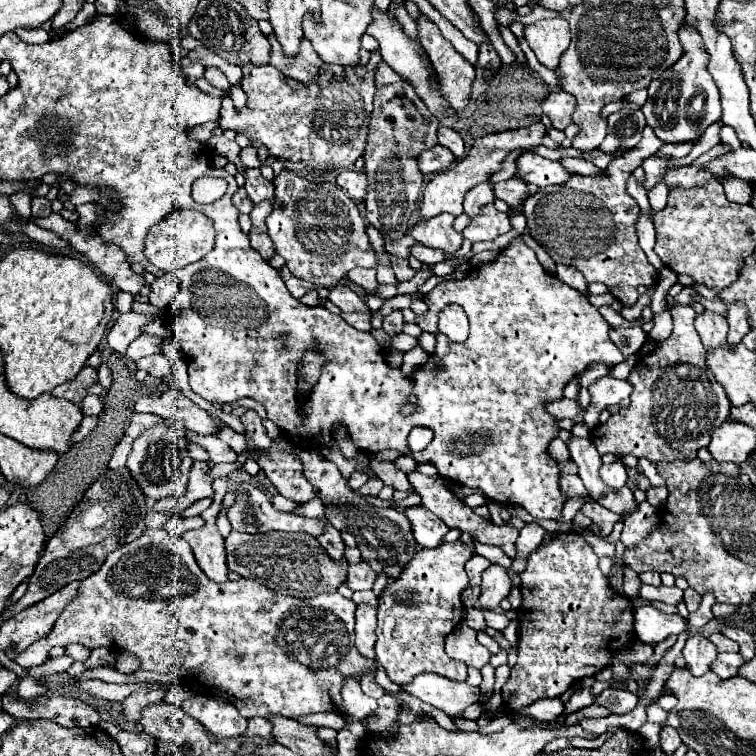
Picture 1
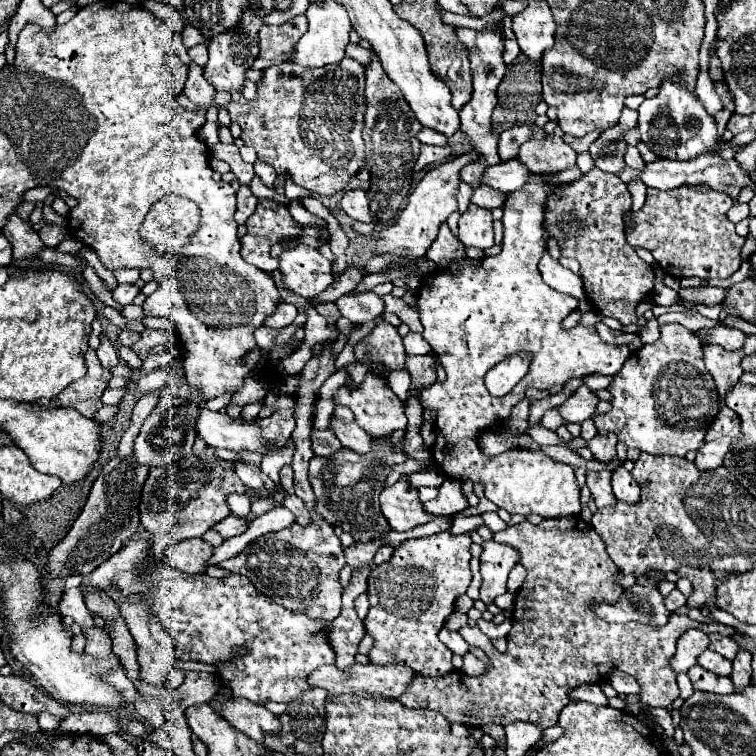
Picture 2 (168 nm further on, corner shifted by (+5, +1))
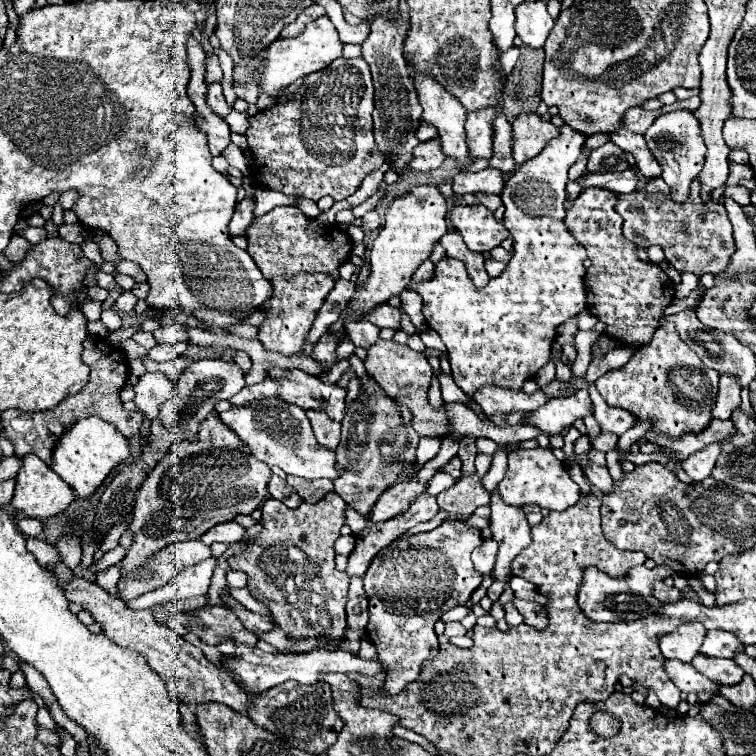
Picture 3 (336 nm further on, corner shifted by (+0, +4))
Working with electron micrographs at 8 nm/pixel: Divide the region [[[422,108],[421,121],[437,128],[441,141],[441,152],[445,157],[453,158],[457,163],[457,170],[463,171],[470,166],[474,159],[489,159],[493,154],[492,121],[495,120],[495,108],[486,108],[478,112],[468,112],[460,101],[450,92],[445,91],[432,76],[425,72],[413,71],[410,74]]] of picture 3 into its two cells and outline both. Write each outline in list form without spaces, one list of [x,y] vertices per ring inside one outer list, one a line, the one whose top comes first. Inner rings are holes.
[[[411,70],[410,76],[422,108],[421,121],[431,124],[433,128],[437,128],[438,137],[441,141],[441,152],[445,157],[453,158],[456,161],[458,171],[466,170],[475,161],[469,155],[468,144],[466,144],[465,123],[469,112],[462,107],[462,104],[457,101],[455,96],[445,91],[432,76],[426,75],[425,72],[413,70]]]
[[[486,108],[470,112],[465,123],[466,144],[473,159],[489,159],[493,154],[492,121],[495,120],[495,108]]]

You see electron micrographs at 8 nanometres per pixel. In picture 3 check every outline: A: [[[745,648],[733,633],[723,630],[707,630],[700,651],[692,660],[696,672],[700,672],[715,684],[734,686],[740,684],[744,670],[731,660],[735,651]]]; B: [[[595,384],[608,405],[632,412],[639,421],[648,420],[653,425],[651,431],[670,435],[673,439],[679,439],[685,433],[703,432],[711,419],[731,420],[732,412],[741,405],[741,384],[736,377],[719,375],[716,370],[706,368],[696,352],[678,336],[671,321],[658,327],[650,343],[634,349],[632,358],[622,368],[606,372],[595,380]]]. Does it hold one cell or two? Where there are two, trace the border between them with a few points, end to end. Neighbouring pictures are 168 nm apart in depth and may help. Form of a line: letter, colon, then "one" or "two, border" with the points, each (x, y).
A: two, border (699, 654), (715, 657), (730, 659)
B: two, border (719, 375), (717, 394), (710, 413), (712, 418)

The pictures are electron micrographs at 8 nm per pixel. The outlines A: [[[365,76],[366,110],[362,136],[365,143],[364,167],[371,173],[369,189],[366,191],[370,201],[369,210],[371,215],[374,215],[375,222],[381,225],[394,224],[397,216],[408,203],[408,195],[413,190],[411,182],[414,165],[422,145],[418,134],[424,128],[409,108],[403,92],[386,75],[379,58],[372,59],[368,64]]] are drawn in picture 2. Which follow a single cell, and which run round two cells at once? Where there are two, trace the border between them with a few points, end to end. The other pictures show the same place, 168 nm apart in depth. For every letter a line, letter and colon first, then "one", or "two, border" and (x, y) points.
A: one

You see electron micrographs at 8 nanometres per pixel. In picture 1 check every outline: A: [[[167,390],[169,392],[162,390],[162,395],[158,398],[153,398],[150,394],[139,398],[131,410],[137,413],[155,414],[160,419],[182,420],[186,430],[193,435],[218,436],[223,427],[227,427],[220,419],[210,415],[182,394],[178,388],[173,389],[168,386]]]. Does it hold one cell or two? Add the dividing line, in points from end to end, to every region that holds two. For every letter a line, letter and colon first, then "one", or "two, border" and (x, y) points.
A: one

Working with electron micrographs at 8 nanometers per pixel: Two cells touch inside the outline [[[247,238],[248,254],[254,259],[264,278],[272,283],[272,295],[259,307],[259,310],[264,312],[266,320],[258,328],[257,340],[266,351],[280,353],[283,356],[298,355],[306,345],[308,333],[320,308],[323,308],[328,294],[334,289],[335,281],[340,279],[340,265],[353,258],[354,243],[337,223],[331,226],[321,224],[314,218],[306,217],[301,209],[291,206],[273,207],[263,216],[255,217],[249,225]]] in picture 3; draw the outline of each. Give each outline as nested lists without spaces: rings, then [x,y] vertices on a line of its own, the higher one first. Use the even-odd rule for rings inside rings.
[[[291,206],[273,207],[273,209],[270,209],[268,213],[264,213],[263,216],[255,217],[255,220],[253,220],[251,225],[249,225],[249,228],[247,231],[247,238],[248,238],[247,240],[248,254],[250,254],[251,258],[254,259],[256,266],[258,266],[258,269],[260,269],[260,272],[262,272],[264,278],[266,278],[266,280],[269,280],[269,281],[272,281],[272,279],[275,279],[275,277],[278,277],[278,276],[293,277],[302,272],[308,273],[308,274],[316,274],[316,273],[328,274],[330,277],[332,277],[334,281],[338,281],[340,279],[340,274],[338,274],[340,265],[343,262],[346,262],[347,260],[353,258],[352,248],[354,248],[354,243],[352,242],[352,240],[350,240],[350,236],[348,236],[347,232],[344,232],[344,230],[340,228],[340,225],[338,225],[337,223],[332,224],[331,226],[328,224],[321,224],[321,222],[317,222],[314,218],[306,217],[301,212],[301,209],[291,207]]]
[[[302,272],[293,277],[275,277],[271,283],[272,295],[259,307],[259,310],[264,312],[266,320],[258,328],[257,340],[266,351],[280,353],[283,356],[298,355],[306,345],[308,333],[320,308],[323,308],[328,294],[334,289],[335,281],[328,274]]]

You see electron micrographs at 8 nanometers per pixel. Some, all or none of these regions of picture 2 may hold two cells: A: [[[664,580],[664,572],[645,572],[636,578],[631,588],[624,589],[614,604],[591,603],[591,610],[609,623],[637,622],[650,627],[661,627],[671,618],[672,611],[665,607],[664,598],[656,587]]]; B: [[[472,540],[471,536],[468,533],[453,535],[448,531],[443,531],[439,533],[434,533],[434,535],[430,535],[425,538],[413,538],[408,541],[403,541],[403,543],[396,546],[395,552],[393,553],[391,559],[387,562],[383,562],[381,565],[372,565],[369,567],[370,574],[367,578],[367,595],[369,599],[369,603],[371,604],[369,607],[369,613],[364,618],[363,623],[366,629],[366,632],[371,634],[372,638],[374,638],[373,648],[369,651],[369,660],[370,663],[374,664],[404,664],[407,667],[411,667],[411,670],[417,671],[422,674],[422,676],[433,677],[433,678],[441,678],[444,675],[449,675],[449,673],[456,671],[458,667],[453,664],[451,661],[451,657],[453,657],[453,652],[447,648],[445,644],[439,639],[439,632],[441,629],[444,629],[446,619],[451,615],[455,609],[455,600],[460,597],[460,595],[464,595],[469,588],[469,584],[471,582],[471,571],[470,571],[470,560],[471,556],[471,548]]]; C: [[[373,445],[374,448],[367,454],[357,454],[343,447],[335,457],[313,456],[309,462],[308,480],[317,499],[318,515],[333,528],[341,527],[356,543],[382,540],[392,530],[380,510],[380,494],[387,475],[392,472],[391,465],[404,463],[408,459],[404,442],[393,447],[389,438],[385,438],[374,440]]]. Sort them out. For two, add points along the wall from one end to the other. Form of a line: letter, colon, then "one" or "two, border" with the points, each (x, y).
A: one
B: one
C: one

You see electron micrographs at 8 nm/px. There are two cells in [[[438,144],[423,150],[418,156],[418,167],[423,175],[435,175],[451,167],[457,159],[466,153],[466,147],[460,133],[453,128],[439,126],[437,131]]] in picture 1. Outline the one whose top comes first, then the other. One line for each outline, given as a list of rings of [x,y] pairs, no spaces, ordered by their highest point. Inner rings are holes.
[[[439,126],[437,131],[438,144],[448,148],[457,159],[461,159],[466,153],[466,147],[460,133],[453,128]]]
[[[436,144],[433,148],[423,150],[420,153],[420,156],[418,156],[418,167],[423,175],[435,175],[451,167],[455,161],[457,161],[456,156],[448,148]]]

